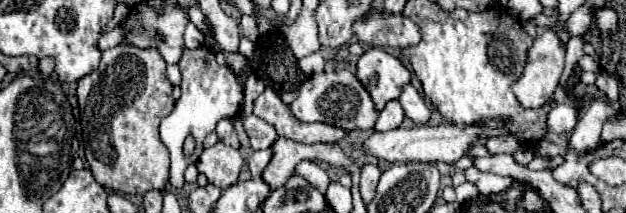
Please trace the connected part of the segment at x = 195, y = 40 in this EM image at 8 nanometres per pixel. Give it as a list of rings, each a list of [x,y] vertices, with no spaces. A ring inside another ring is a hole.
[[[190,23],[190,25],[186,27],[184,41],[186,41],[186,47],[188,47],[188,49],[198,49],[198,47],[202,47],[202,43],[204,43],[204,35],[196,29],[196,25]]]

